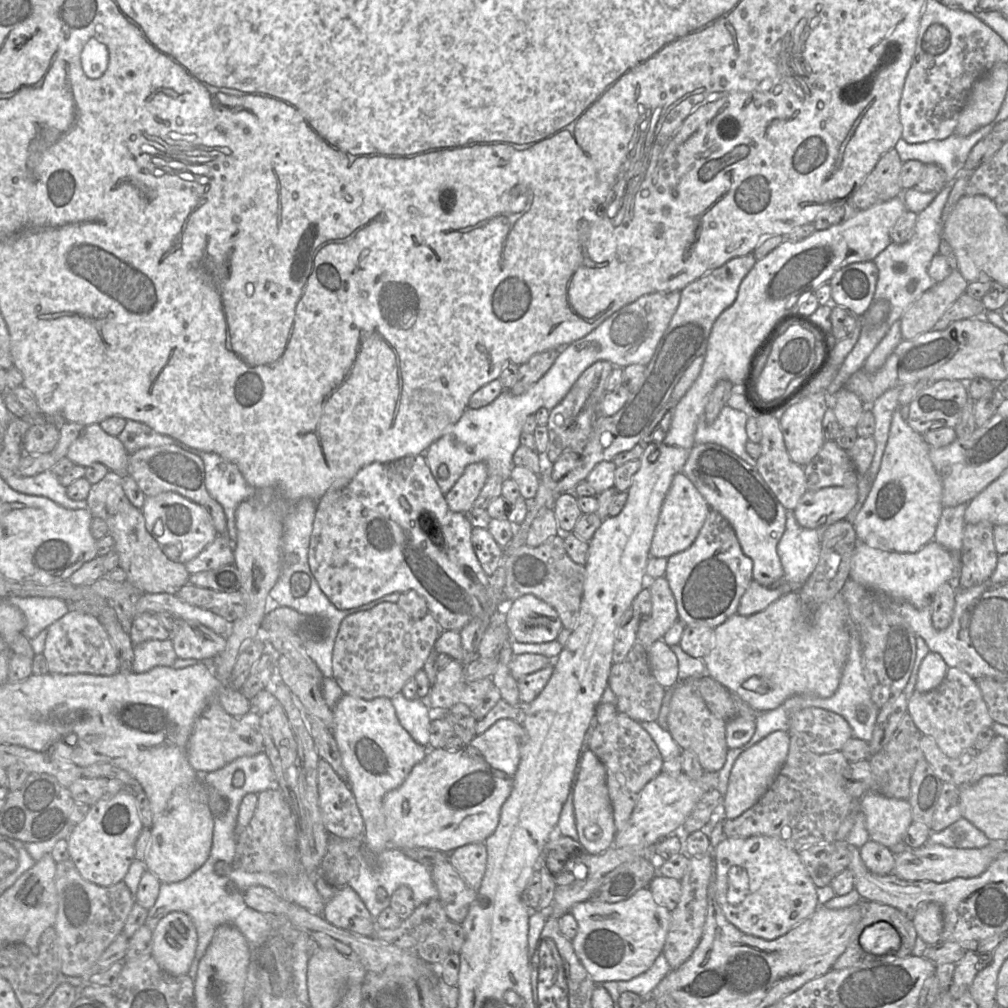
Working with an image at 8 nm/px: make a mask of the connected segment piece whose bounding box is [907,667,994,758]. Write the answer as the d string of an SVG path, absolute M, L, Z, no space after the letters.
M950 667L942 683L934 690L920 693L917 690L908 700L907 713L925 736L931 736L950 758L956 758L973 747L979 733L994 722L975 679L967 673Z

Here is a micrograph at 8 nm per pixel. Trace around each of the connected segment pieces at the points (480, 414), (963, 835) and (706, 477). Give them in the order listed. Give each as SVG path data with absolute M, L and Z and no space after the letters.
M679 290L651 292L625 305L607 317L585 337L561 351L551 368L527 391L513 395L504 391L486 406L467 408L461 418L450 427L449 433L433 442L423 453L427 465L436 473L441 491L446 494L472 463L484 462L488 475L510 478L515 467L513 455L521 445L520 437L525 419L539 409L551 410L570 391L580 375L598 361L608 361L622 368L641 364L646 366L667 329L679 302Z
M961 818L939 832L931 832L925 845L940 844L951 848L983 848L991 840L976 826Z
M716 443L695 444L682 472L701 493L710 509L719 512L733 527L743 553L753 562L753 580L771 587L784 579L777 545L786 528L787 510L757 469Z

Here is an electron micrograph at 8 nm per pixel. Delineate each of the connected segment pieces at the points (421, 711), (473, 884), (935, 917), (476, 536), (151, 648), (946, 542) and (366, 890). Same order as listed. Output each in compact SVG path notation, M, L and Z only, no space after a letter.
M402 693L395 695L390 700L402 727L417 743L427 746L429 742L429 727L432 721L430 709L433 707L430 707L425 700L409 700Z
M484 843L463 845L448 854L448 860L467 885L476 892L481 886L487 865Z
M925 902L919 906L912 918L918 936L928 945L941 941L943 912L938 903Z
M473 528L471 541L484 572L489 577L492 576L503 562L504 549L499 546L487 528Z
M171 639L148 640L134 645L133 651L130 670L136 673L147 672L156 666L172 667L178 658Z
M966 506L943 507L934 536L938 544L956 554L962 551Z
M386 849L378 856L378 861L379 866L374 867L362 855L358 872L347 884L358 893L373 919L389 907L391 896L402 885L411 888L417 905L431 899L439 899L439 892L432 877L432 867L407 857L401 849Z

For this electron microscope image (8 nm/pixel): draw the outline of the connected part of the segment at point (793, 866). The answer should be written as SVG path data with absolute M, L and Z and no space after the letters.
M769 836L725 837L711 852L715 896L726 919L741 932L765 940L776 939L811 917L820 906L817 887L799 853Z

